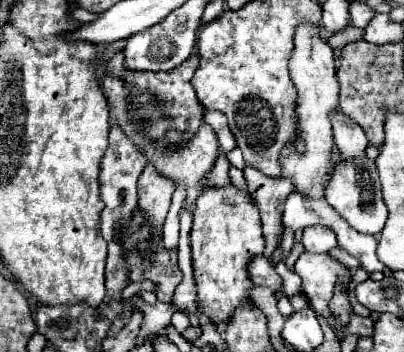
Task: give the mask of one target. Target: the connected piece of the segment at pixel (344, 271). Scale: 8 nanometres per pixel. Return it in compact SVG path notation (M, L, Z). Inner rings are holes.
M303 251L295 263L295 273L303 281L303 293L307 295L309 305L319 311L331 325L333 317L329 313L329 301L333 295L333 287L339 277L343 277L345 283L351 281L349 269L339 261L331 259L327 253L321 255Z

